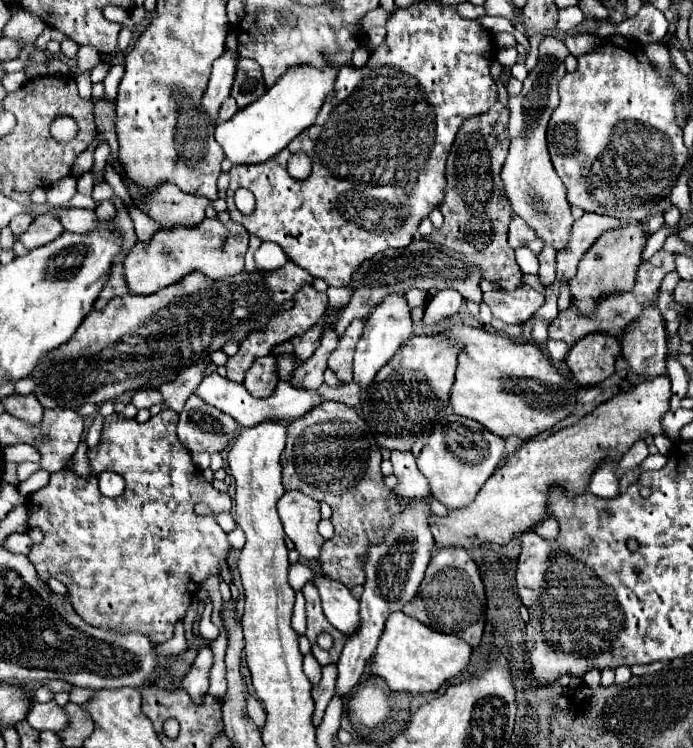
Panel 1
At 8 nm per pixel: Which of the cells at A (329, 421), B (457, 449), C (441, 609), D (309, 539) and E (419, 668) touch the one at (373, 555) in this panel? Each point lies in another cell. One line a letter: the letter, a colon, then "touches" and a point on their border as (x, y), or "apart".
A: touches (385, 532)
B: touches (424, 475)
C: touches (422, 580)
D: apart
E: touches (380, 636)

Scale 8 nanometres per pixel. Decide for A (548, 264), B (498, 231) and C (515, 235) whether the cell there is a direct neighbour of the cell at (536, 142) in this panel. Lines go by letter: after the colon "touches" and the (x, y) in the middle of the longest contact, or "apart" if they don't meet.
A: touches (552, 246)
B: touches (504, 163)
C: touches (526, 224)

